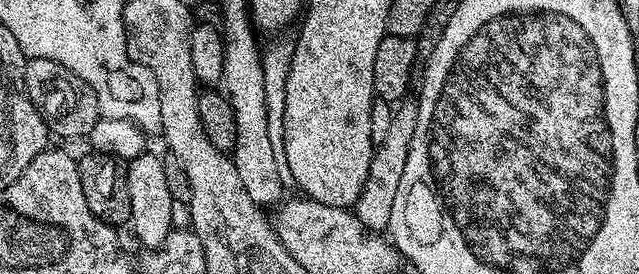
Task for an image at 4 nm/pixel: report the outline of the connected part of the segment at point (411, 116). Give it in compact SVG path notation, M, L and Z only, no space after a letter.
M408 97L393 110L387 138L374 147L370 161L370 173L366 185L354 205L354 214L373 233L385 230L390 221L390 209L394 205L394 193L398 193L398 181L402 181L402 169L406 169L406 157L410 153L410 141L414 137L414 125L418 125L418 102Z

